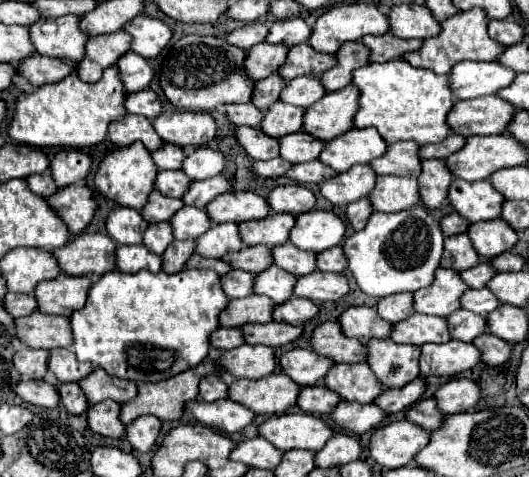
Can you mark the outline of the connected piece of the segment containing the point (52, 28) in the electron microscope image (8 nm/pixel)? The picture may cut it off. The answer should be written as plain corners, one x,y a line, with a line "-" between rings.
56,17
40,19
28,27
30,41
40,55
80,61
84,57
84,45
88,35
78,29
80,17

